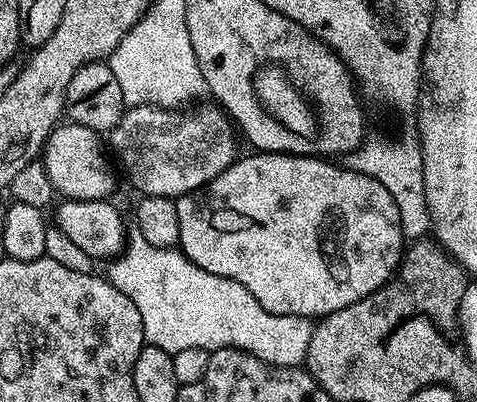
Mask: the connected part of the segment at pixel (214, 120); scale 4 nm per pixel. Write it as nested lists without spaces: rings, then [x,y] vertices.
[[[154,105],[130,106],[109,134],[107,143],[112,156],[118,159],[128,181],[140,194],[151,197],[182,197],[213,181],[236,160],[237,140],[232,122],[216,106],[199,107],[194,112],[186,109],[156,107]]]

